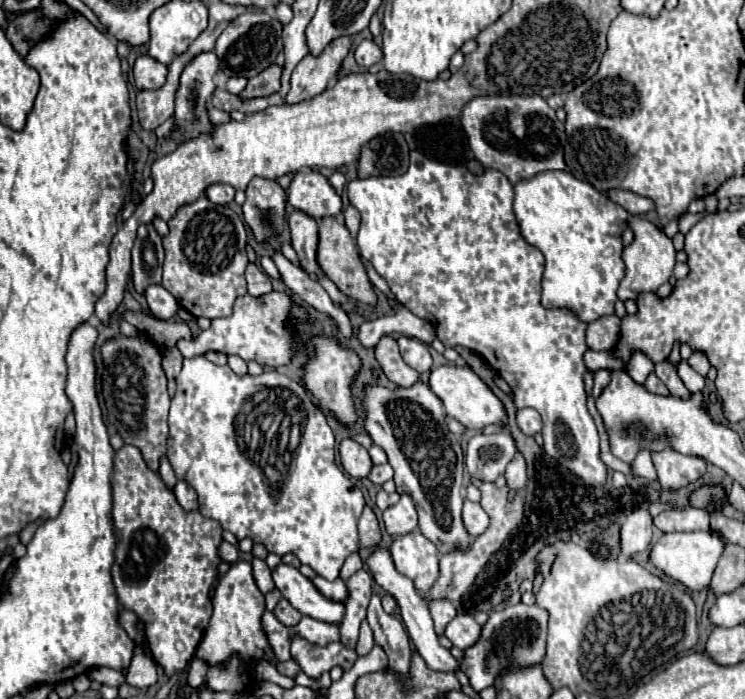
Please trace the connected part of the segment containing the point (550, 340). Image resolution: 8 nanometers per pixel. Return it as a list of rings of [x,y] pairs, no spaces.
[[[411,151],[409,155],[409,169],[403,175],[395,175],[395,177],[367,177],[367,179],[355,179],[347,185],[347,197],[349,203],[361,213],[361,229],[357,233],[357,247],[361,251],[361,255],[373,263],[375,271],[387,281],[391,293],[397,297],[399,303],[403,303],[411,313],[415,313],[417,317],[431,321],[431,325],[437,331],[437,339],[445,345],[445,347],[467,347],[475,353],[479,353],[511,387],[513,391],[513,403],[517,409],[523,407],[533,407],[539,411],[541,419],[543,419],[543,449],[547,451],[547,455],[555,457],[563,467],[567,467],[571,473],[575,473],[577,477],[581,477],[585,483],[589,485],[601,485],[607,477],[607,467],[603,465],[603,461],[599,459],[599,433],[597,433],[597,425],[587,409],[587,395],[585,395],[585,361],[583,355],[589,349],[585,343],[585,331],[587,331],[587,323],[581,321],[573,311],[569,311],[567,307],[557,307],[557,309],[547,309],[541,305],[541,275],[543,275],[543,255],[541,251],[537,251],[537,247],[529,245],[521,233],[519,233],[519,225],[513,213],[513,185],[509,183],[509,179],[495,171],[495,169],[487,169],[481,175],[473,175],[467,167],[463,165],[449,165],[449,163],[441,163],[441,161],[433,161],[429,157],[425,157],[419,151]]]

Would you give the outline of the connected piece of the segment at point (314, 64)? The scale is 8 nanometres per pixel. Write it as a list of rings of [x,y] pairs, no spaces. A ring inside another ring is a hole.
[[[339,37],[331,41],[319,57],[307,55],[291,75],[291,91],[287,93],[287,103],[299,103],[323,93],[333,83],[341,63],[351,51],[351,37]]]

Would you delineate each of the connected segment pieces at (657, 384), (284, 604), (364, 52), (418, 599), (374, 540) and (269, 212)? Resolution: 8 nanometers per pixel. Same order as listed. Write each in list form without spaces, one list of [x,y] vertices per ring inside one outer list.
[[[651,373],[651,375],[647,377],[645,387],[647,387],[651,393],[661,393],[661,395],[667,395],[667,393],[669,393],[669,391],[667,391],[667,387],[657,379],[657,375],[655,375],[655,373]]]
[[[283,599],[277,603],[277,607],[273,609],[273,613],[285,625],[295,625],[301,619],[301,613],[297,609],[293,609],[289,601],[283,601]]]
[[[363,41],[355,49],[355,61],[361,67],[371,67],[373,63],[381,61],[381,57],[383,57],[383,53],[381,53],[381,49],[373,41]]]
[[[377,545],[377,547],[369,553],[369,557],[365,559],[365,563],[367,563],[367,569],[369,569],[369,573],[373,575],[375,583],[377,583],[379,587],[383,587],[389,595],[395,597],[395,601],[397,601],[397,605],[399,605],[399,609],[401,609],[401,617],[403,617],[405,629],[407,629],[411,641],[415,643],[419,655],[427,661],[427,665],[429,665],[431,669],[435,669],[435,671],[453,671],[453,669],[457,669],[457,667],[459,667],[459,661],[457,661],[445,647],[441,647],[439,641],[437,641],[437,633],[435,633],[435,629],[433,629],[433,619],[431,619],[431,613],[429,613],[427,599],[413,587],[413,581],[411,581],[409,577],[401,575],[401,573],[395,569],[389,551],[387,551],[385,547],[379,547],[379,545]]]
[[[365,507],[361,519],[359,519],[359,539],[361,539],[361,547],[375,547],[381,541],[381,531],[379,531],[379,523],[375,513]]]
[[[253,179],[243,203],[245,223],[251,227],[259,245],[279,235],[287,223],[287,193],[273,179]]]

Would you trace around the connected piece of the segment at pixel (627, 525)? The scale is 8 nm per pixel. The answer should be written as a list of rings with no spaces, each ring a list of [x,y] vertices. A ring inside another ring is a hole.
[[[639,507],[631,511],[625,521],[621,523],[621,547],[623,555],[631,557],[633,553],[645,551],[651,541],[651,529],[653,529],[653,517],[649,509]]]

